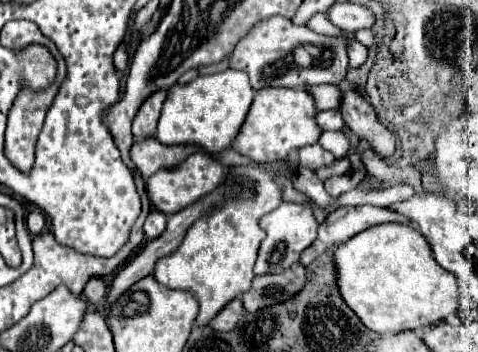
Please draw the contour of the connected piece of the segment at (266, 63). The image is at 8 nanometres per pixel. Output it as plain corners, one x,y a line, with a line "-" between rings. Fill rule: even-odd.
271,17
257,23
251,33
247,33
231,53
231,67
243,69
249,73
251,87
293,87
303,89
305,85
319,85
319,83
333,83
339,85
347,75
347,37
329,37
317,35
309,27
297,27
289,19
-
301,51
307,53
309,63
297,57

